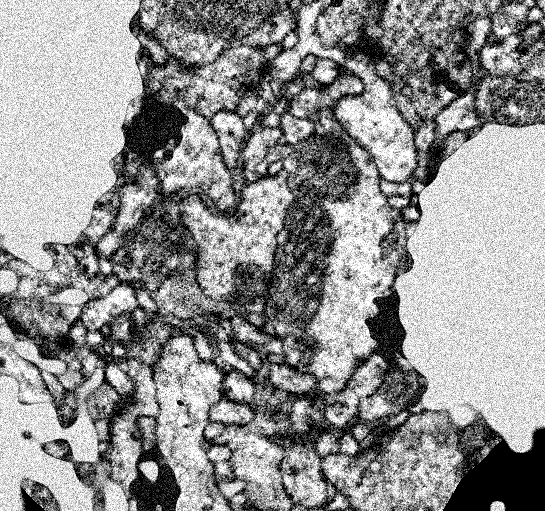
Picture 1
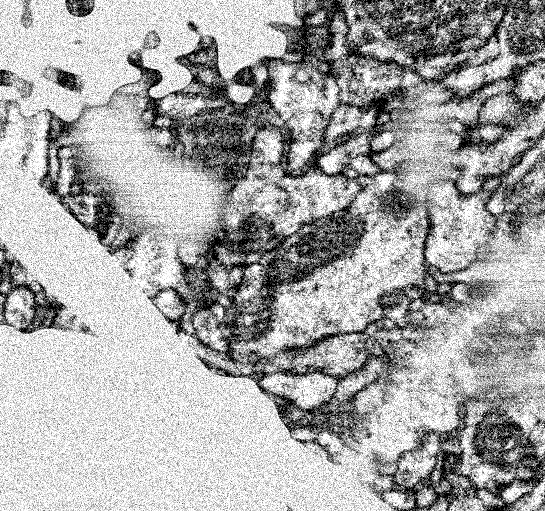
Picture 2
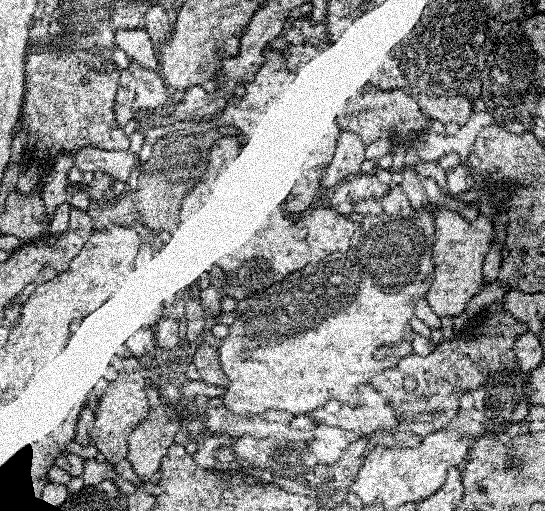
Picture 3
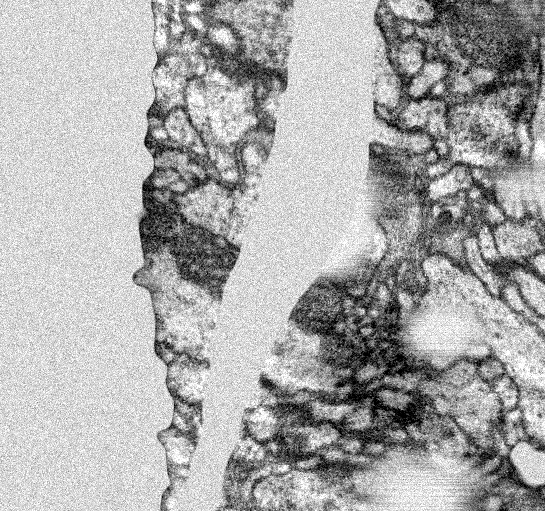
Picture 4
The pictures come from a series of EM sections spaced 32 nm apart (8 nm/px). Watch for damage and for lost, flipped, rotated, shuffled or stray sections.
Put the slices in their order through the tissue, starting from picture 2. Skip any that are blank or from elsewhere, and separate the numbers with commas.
2, 4, 1, 3

